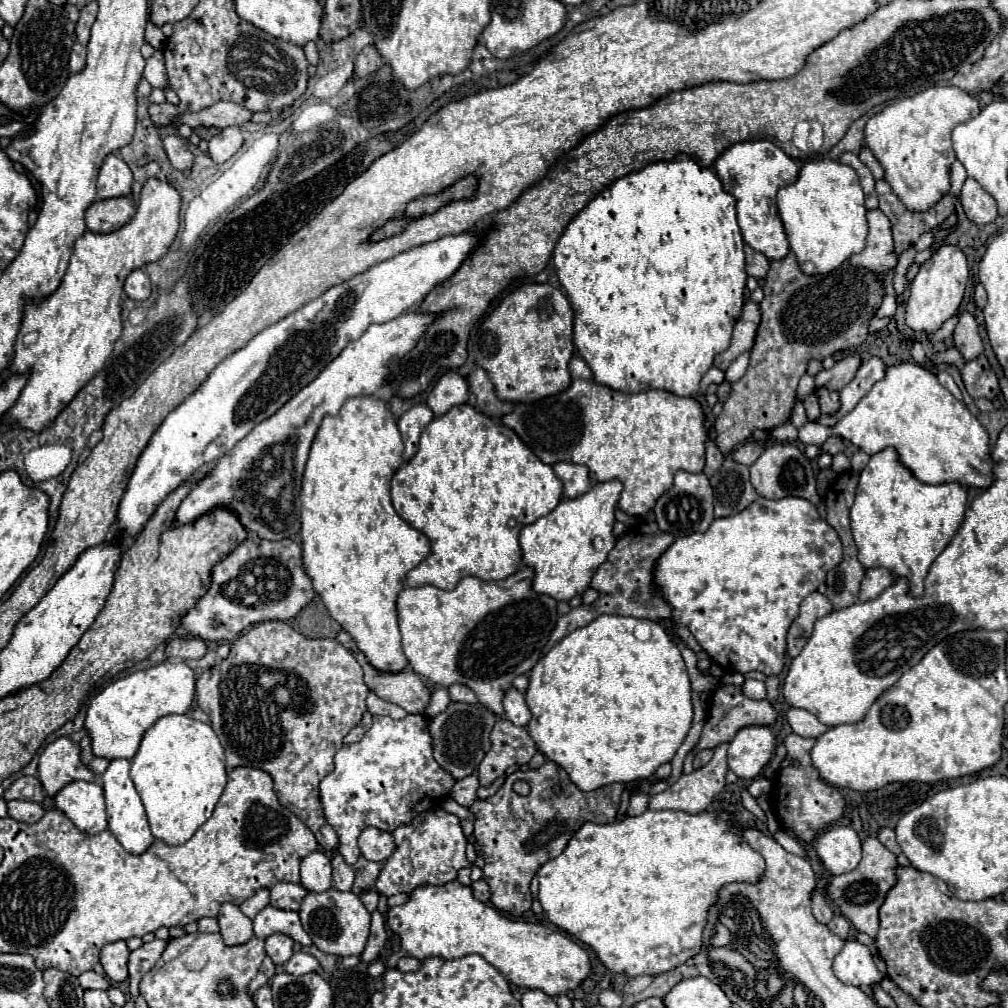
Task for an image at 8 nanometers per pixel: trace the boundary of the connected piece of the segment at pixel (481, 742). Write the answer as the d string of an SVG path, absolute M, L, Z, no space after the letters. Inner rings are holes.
M451 702L449 708L437 716L431 718L429 722L429 732L433 736L433 754L435 760L449 770L455 778L465 778L477 770L477 762L489 752L489 732L493 730L493 724L497 722L495 714L489 712L481 704L465 706Z

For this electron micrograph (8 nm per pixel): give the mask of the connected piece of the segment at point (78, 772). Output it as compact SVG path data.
M57 738L39 758L39 780L47 794L55 796L75 780L95 782L97 776L81 762L81 748L71 738Z

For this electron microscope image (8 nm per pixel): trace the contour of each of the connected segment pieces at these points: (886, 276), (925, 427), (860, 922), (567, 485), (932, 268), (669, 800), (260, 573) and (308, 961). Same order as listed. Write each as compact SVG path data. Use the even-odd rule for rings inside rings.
M869 210L867 212L867 222L869 222L869 236L867 236L867 246L863 252L853 254L849 262L853 266L867 268L875 276L883 280L883 290L885 294L893 294L893 276L895 276L895 266L899 262L899 256L893 248L893 234L891 234L891 224L889 218L879 210Z
M915 362L887 366L883 380L875 382L859 404L835 426L807 422L799 428L799 440L805 446L821 446L833 434L853 442L869 456L881 452L885 446L895 446L901 462L925 484L959 482L961 486L985 488L993 482L987 430L965 404L937 382L931 370Z
M869 836L863 842L863 858L859 866L847 874L833 876L831 882L827 884L827 896L839 908L839 912L849 922L853 922L853 926L859 932L875 936L879 930L879 908L881 908L881 902L885 900L887 890L895 882L895 868L897 868L895 854L889 852L875 836Z
M557 462L553 466L557 478L563 482L563 494L567 498L577 498L591 488L589 468L573 462Z
M943 244L939 246L929 260L925 260L913 278L909 290L909 302L907 302L907 324L915 332L933 332L937 330L947 318L957 314L957 308L963 300L965 286L969 278L969 268L967 268L967 258L965 254L953 246L953 244Z
M719 744L715 748L715 754L711 758L709 764L705 764L699 770L693 770L691 774L683 774L673 786L669 786L665 792L661 794L653 794L649 796L649 810L675 810L675 812L687 812L687 814L699 814L703 812L713 798L723 790L725 786L725 774L727 774L727 748L729 744Z
M249 536L225 560L213 566L207 594L181 618L181 624L191 636L205 642L233 642L247 626L297 616L313 596L315 590L303 570L299 544L293 540L265 542Z
M299 950L289 958L289 962L283 966L283 970L289 972L289 974L295 974L295 976L301 976L301 974L307 974L307 972L317 972L319 962L317 962L315 956Z

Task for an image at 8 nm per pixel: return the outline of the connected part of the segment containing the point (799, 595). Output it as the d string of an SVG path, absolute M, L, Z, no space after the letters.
M787 496L787 498L781 498L781 500L757 498L749 508L741 510L735 516L715 518L707 532L695 532L695 534L677 538L665 550L665 554L661 554L661 558L657 560L655 570L653 570L653 584L659 588L659 592L663 594L663 598L669 602L673 620L679 626L685 626L685 628L691 630L691 634L697 638L697 642L701 644L701 648L713 658L713 662L721 664L727 672L741 672L741 674L745 674L745 672L751 672L751 670L759 670L765 676L771 676L771 674L779 674L783 670L785 650L787 650L785 636L787 636L787 630L789 630L791 622L797 618L799 604L803 602L805 596L809 596L811 592L815 592L819 584L825 582L827 572L831 568L835 568L839 562L841 562L841 542L839 542L839 536L837 536L837 532L825 520L819 518L819 512L817 512L817 508L811 502L807 502L805 498L797 498L797 496Z

